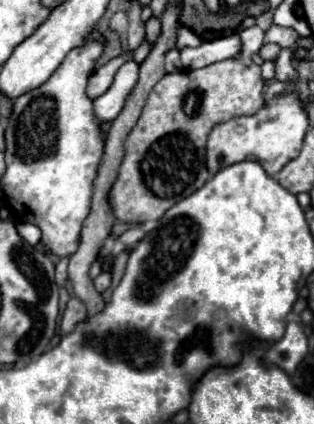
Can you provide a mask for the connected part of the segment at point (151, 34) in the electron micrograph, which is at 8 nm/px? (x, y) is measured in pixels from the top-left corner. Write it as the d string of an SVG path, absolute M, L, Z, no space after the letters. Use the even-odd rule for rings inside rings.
M150 18L146 22L146 40L150 48L152 48L152 42L158 38L158 34L160 34L160 18Z

